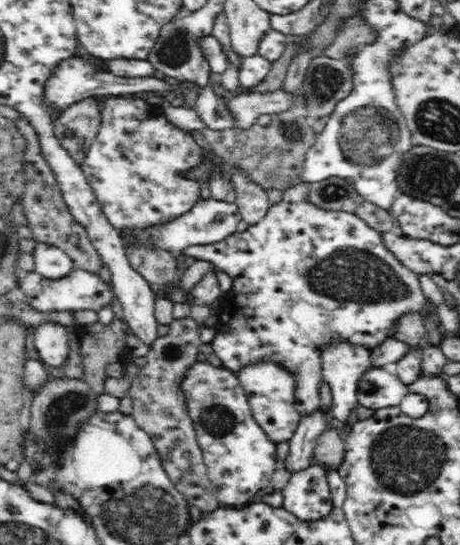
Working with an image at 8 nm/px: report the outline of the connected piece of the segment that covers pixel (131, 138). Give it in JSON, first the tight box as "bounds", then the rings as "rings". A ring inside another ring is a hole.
{"bounds":[81,95,203,230],"rings":[[[132,95],[111,96],[102,104],[102,126],[94,144],[90,146],[81,169],[89,180],[102,212],[116,230],[145,230],[146,227],[164,226],[188,212],[200,199],[201,186],[188,180],[188,170],[203,163],[202,144],[193,134],[170,123],[158,108]]]}

